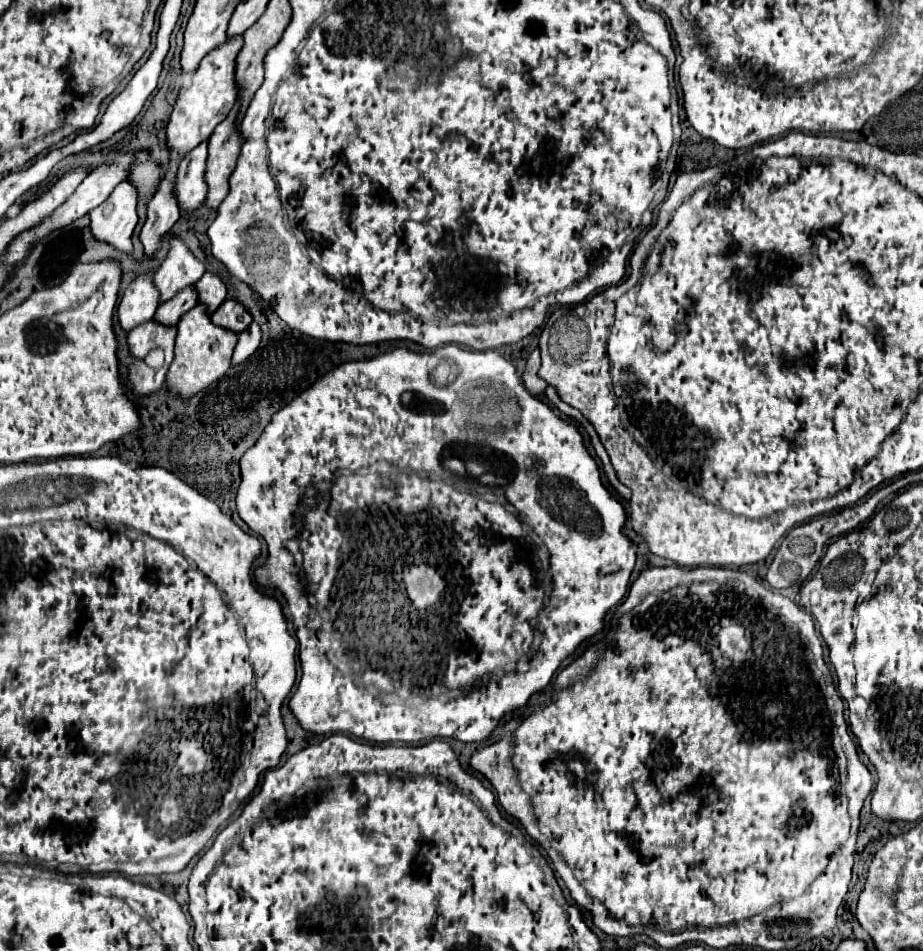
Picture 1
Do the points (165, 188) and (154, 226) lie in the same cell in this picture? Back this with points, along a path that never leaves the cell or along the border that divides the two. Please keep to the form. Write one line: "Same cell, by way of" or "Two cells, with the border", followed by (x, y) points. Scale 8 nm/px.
Same cell, by way of (160, 224)

